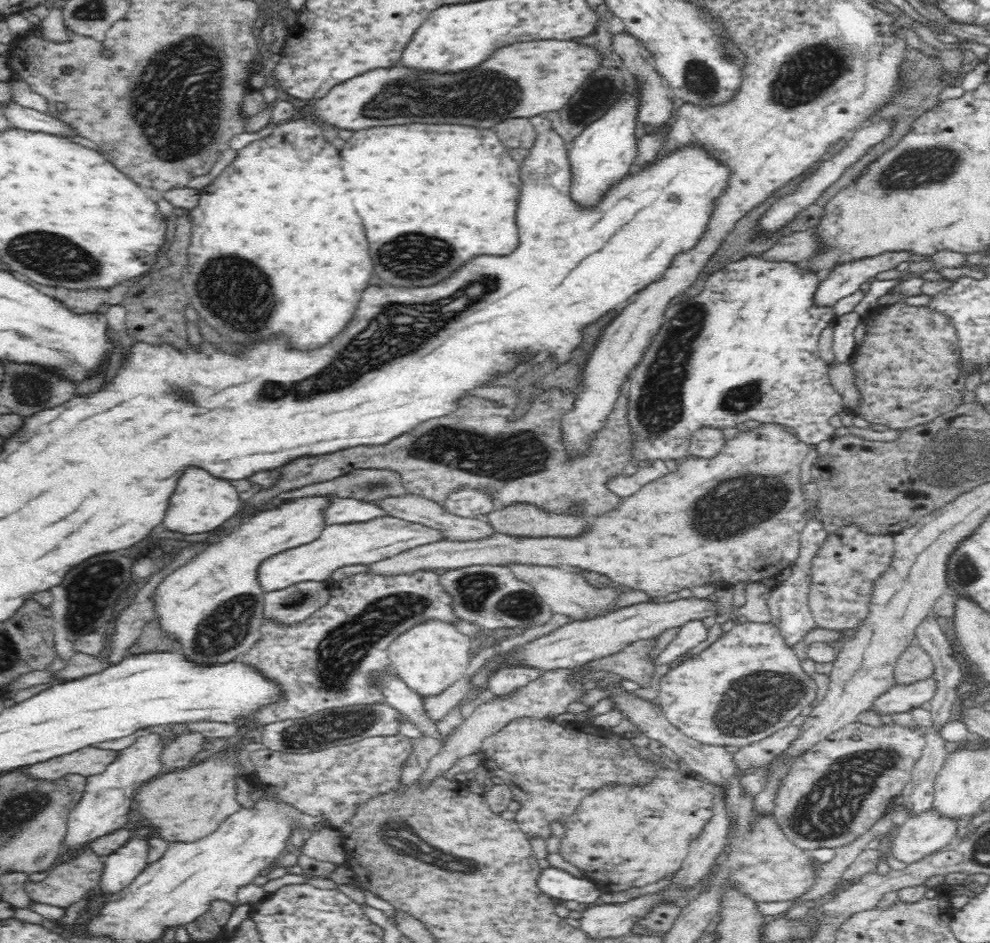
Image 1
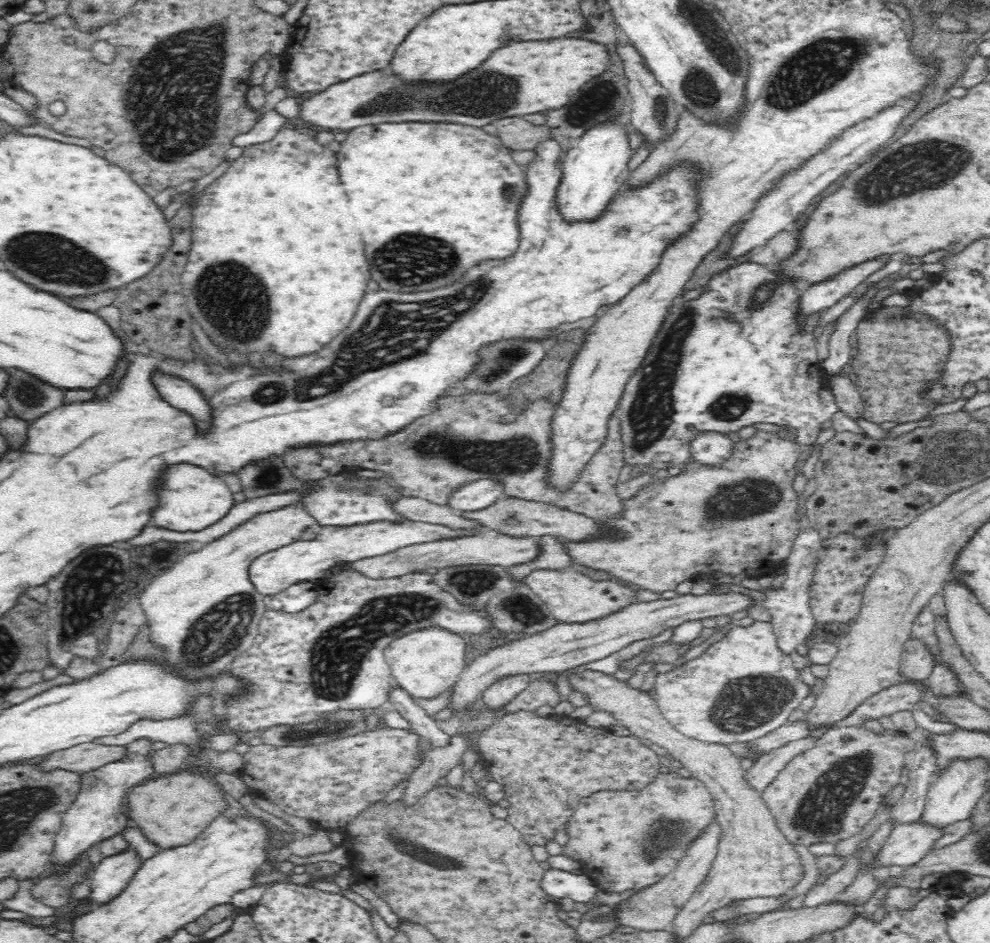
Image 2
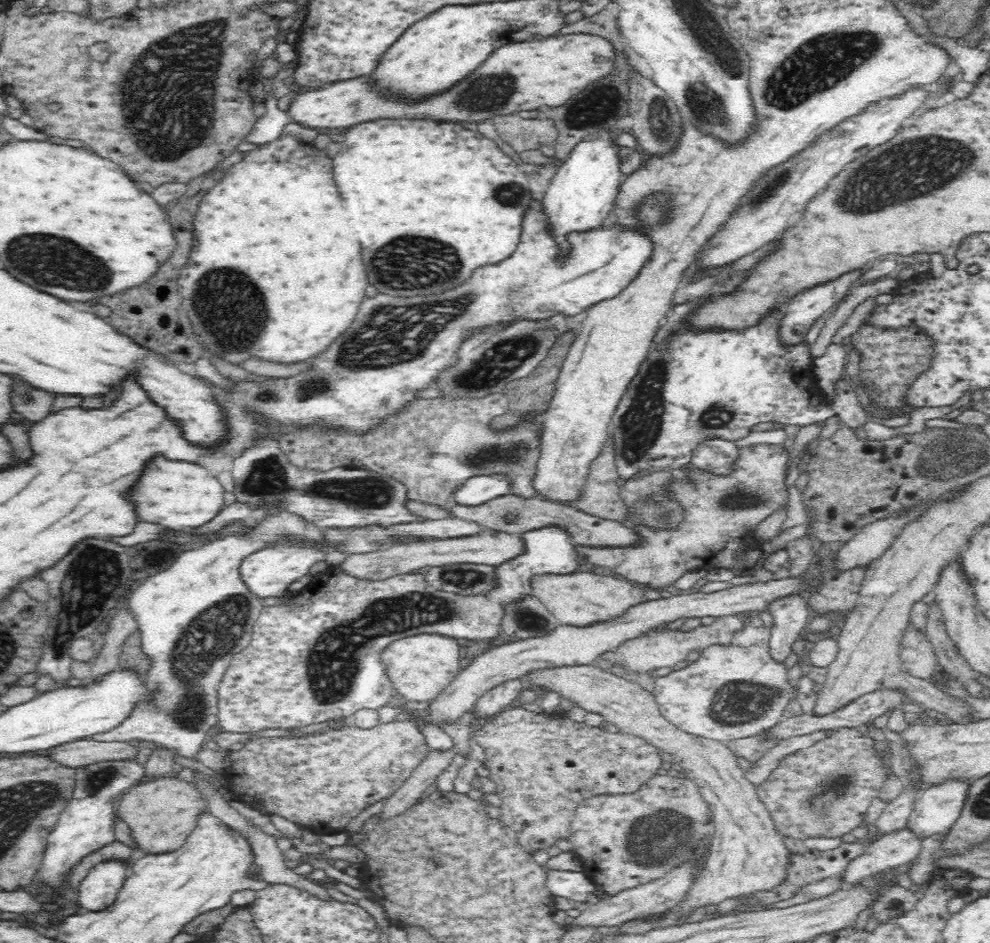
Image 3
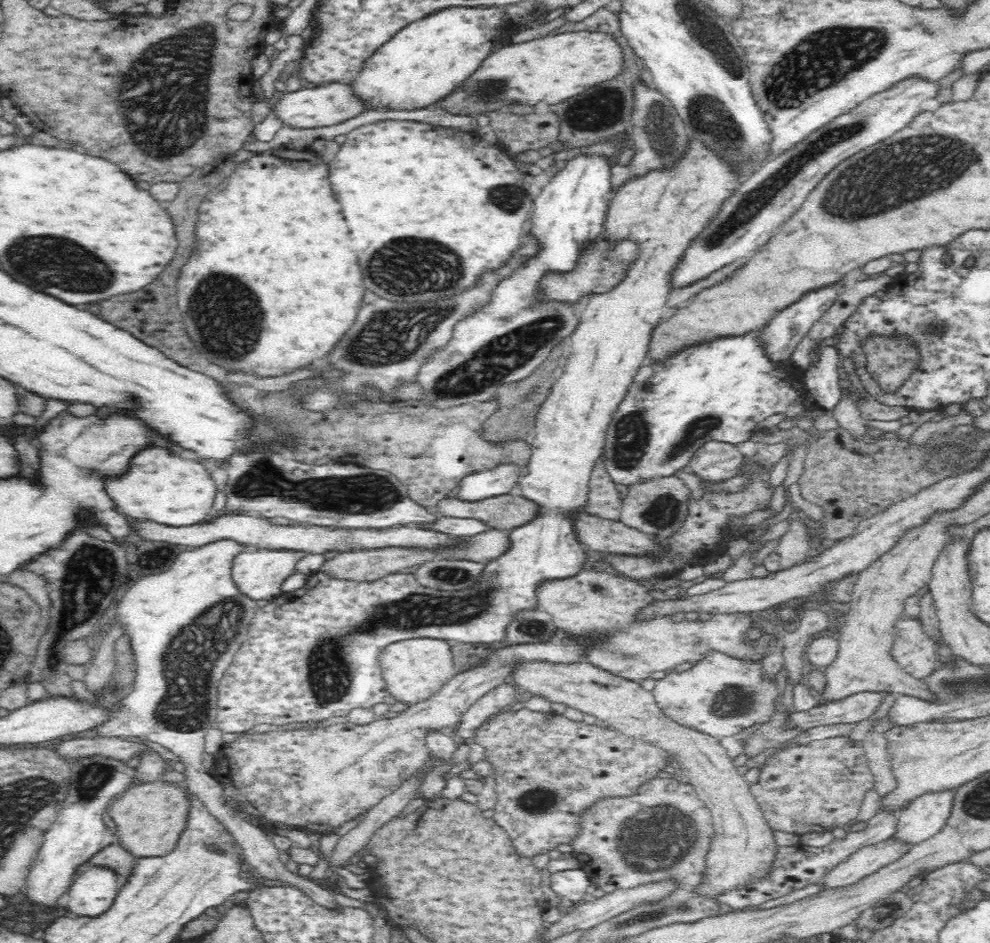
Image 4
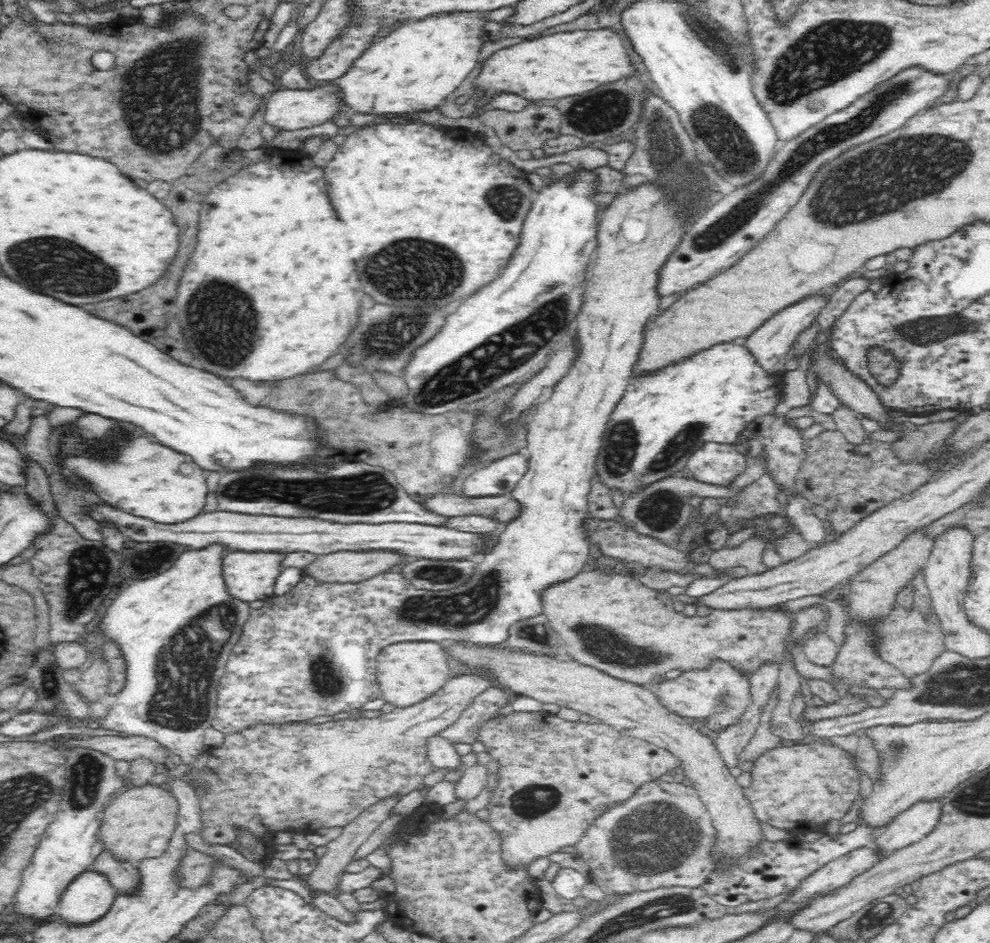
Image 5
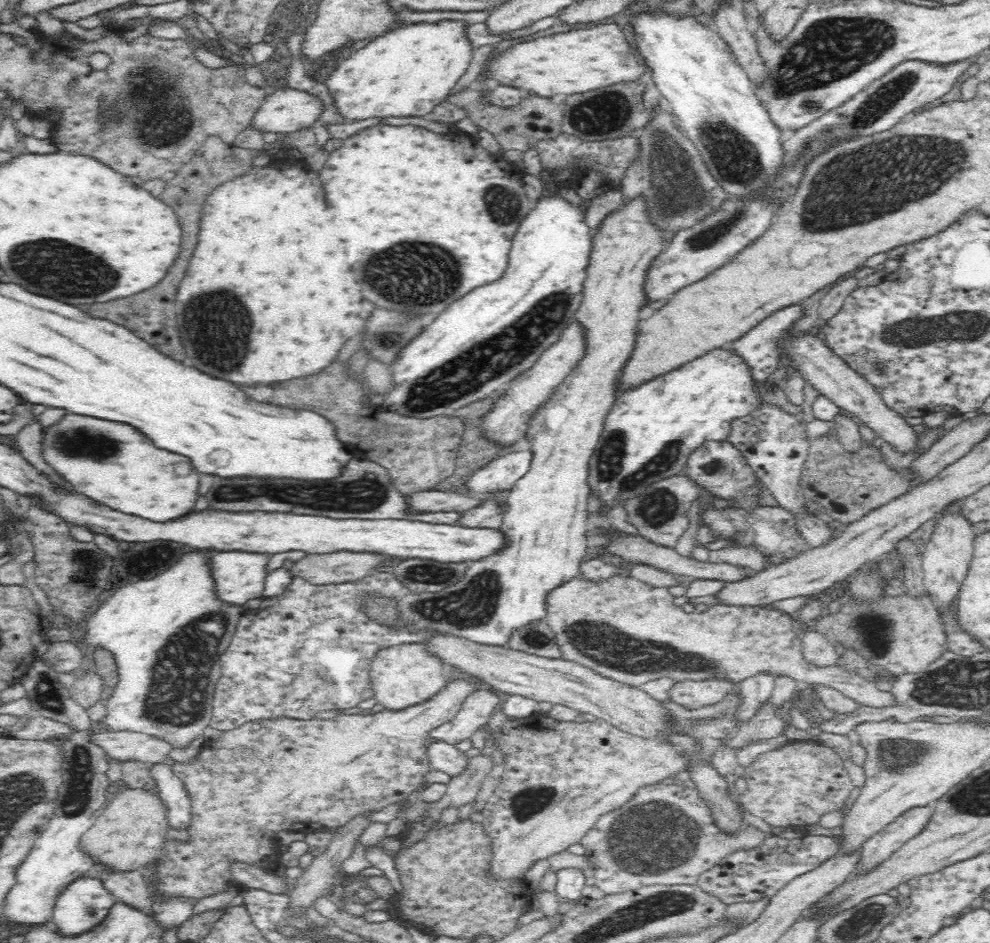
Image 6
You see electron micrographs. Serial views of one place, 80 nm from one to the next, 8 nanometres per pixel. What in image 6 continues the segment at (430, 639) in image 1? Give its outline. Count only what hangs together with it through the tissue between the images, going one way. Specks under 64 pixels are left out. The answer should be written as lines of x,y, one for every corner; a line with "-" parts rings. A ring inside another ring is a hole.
412,642
384,648
374,655
369,667
369,684
378,706
386,710
402,710
428,702
445,686
441,662
423,650
423,644

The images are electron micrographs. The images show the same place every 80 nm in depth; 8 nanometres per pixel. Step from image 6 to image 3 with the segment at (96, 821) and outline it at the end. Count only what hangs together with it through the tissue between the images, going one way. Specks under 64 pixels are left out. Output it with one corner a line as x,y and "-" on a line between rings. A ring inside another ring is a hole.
167,775
132,785
118,798
115,816
128,826
130,840
136,844
138,855
166,854
182,846
202,810
208,811
194,785
174,775

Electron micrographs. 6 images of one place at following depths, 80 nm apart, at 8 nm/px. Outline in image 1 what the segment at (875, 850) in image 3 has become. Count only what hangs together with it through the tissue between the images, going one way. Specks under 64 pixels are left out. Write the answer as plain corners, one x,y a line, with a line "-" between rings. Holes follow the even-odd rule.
932,810
906,820
899,826
892,840
890,856
904,864
922,860
932,851
954,841
958,833
957,821
940,817

